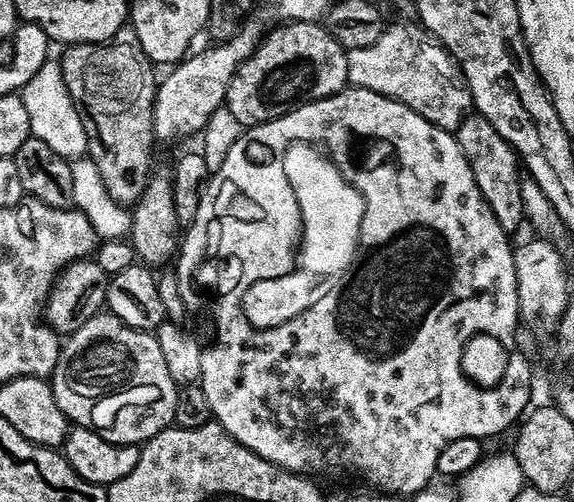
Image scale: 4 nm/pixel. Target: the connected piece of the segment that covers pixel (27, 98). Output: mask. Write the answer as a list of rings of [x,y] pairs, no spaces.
[[[49,60],[30,76],[24,89],[19,91],[22,104],[26,104],[26,112],[30,116],[32,137],[43,142],[58,156],[69,160],[83,158],[88,154],[88,133],[84,127],[82,116],[70,96],[70,88],[66,88],[66,80],[62,76],[59,61]]]

